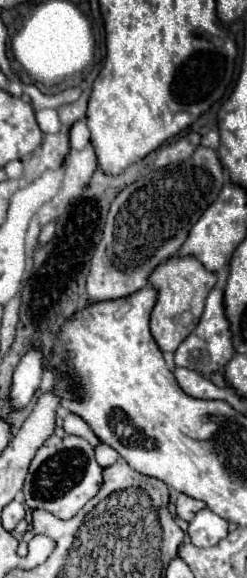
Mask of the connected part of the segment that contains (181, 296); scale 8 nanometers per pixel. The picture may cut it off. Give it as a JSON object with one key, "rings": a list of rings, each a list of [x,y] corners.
{"rings":[[[174,255],[164,263],[160,263],[150,273],[148,283],[158,291],[158,299],[150,317],[152,337],[162,351],[176,351],[178,345],[196,329],[200,315],[204,311],[206,295],[216,283],[216,273],[206,271],[204,265],[194,255],[186,255],[186,257]]]}

